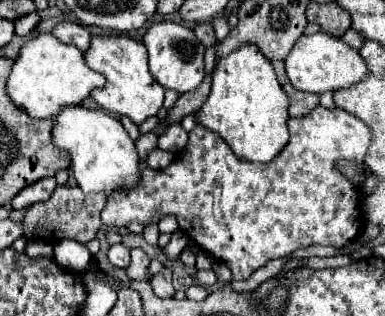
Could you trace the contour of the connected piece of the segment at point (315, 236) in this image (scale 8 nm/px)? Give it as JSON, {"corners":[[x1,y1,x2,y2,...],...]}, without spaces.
{"corners":[[317,106,309,116,291,118,289,132,289,144,275,162,265,166,235,156,233,150,221,140,221,136,197,126,189,134,187,148,179,152,167,168,145,168,137,188,129,192,111,192,107,196,107,206,101,212,101,220,109,228,121,228,131,220,147,224,155,212,159,212,159,216,175,214,179,218,179,228,187,234,187,238,215,260,225,262,233,272,233,280,247,280,269,260,285,258,291,252,311,244,341,248,353,242,361,232,359,188,335,168,335,162,363,162,369,146,369,128,341,108,327,110]]}

